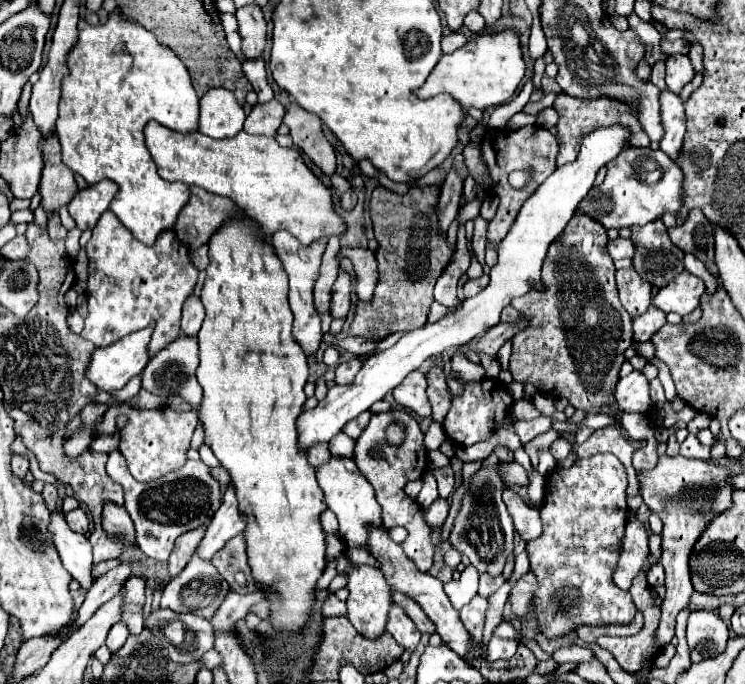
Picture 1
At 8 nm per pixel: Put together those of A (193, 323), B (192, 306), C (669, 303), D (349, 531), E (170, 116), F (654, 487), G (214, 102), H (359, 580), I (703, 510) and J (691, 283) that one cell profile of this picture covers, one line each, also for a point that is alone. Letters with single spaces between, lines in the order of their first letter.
A B
C J
D
E
F I
G
H

